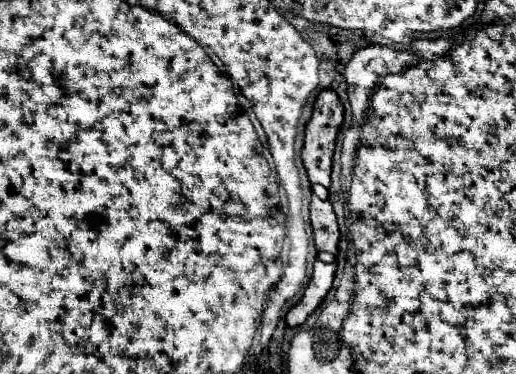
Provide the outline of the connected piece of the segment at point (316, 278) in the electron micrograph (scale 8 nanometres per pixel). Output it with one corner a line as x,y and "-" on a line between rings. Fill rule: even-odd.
315,260
315,270
311,276
309,286
305,288
303,298
287,312
287,326
299,326
305,322
305,318
323,302
323,298
327,296
327,292
333,286
333,276
335,276
337,264
331,262
321,262

